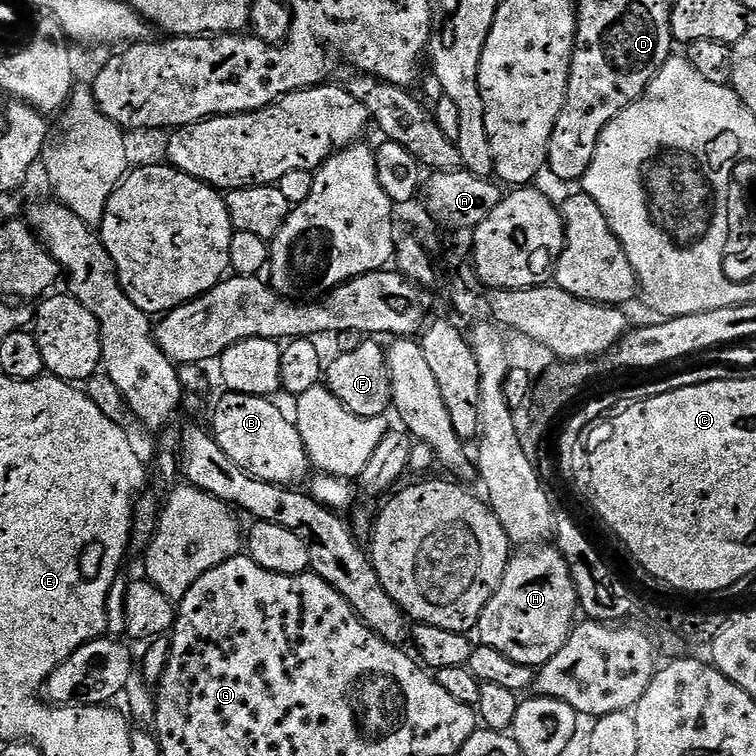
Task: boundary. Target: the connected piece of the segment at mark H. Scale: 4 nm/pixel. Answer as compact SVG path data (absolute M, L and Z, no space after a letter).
M548 546L525 547L509 559L506 574L474 629L475 635L480 635L480 644L502 650L506 658L533 670L562 650L578 616L576 583L570 566L559 548L544 547Z

